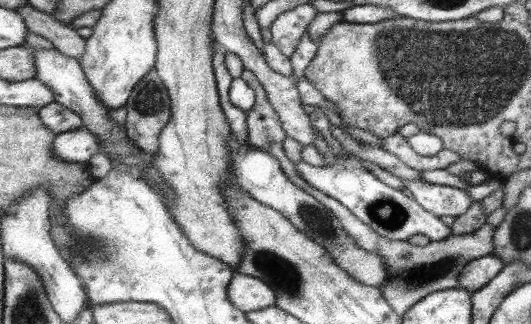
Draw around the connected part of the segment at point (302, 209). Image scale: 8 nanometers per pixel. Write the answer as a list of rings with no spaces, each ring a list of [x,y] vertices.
[[[218,48],[214,56],[214,68],[216,71],[218,91],[223,110],[227,115],[227,120],[231,124],[232,133],[239,138],[241,150],[235,160],[236,176],[239,183],[260,203],[277,208],[281,215],[285,215],[299,231],[310,235],[317,243],[328,249],[335,261],[345,271],[349,272],[358,282],[369,284],[380,289],[380,285],[386,280],[386,271],[383,269],[381,260],[376,253],[367,253],[357,247],[352,240],[352,236],[343,230],[343,224],[337,215],[325,205],[322,205],[307,191],[297,187],[280,166],[280,160],[273,157],[271,153],[263,151],[249,142],[248,113],[235,107],[230,99],[230,90],[233,84],[233,74],[229,71],[226,63],[226,51]]]

